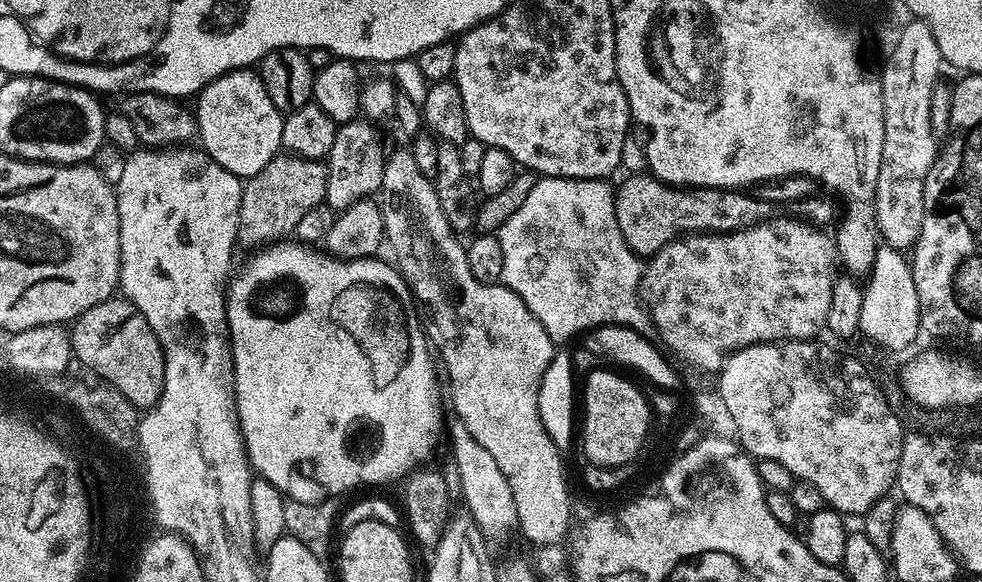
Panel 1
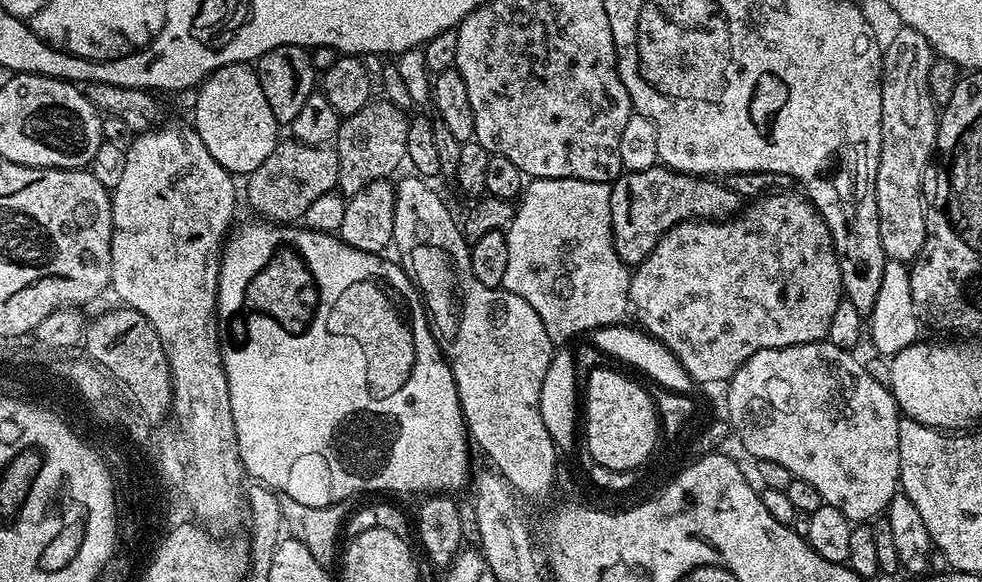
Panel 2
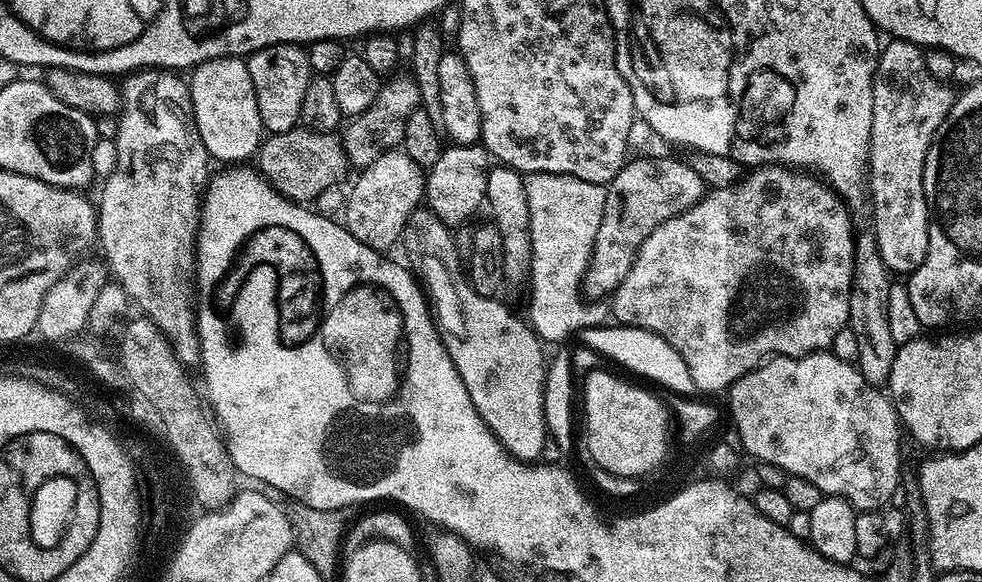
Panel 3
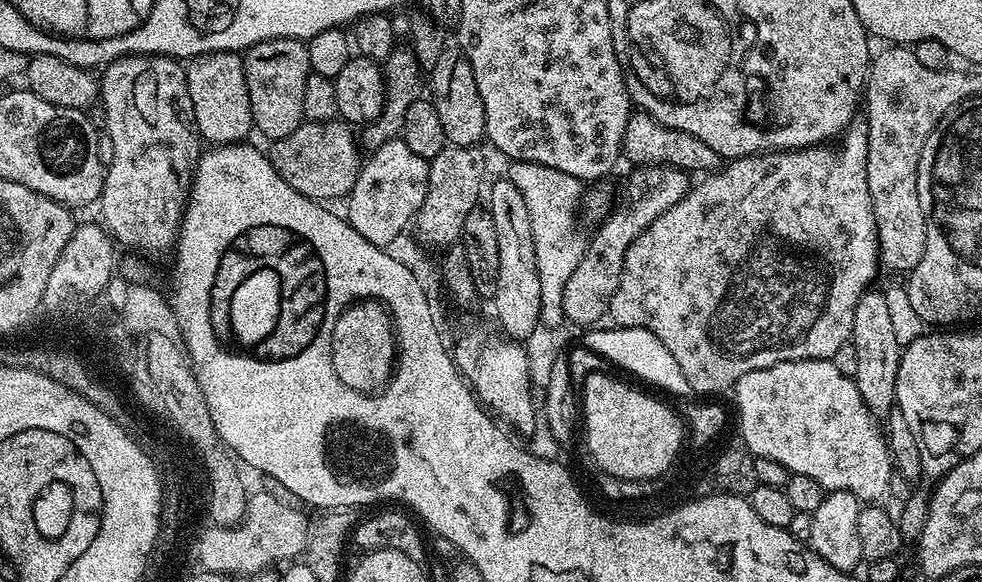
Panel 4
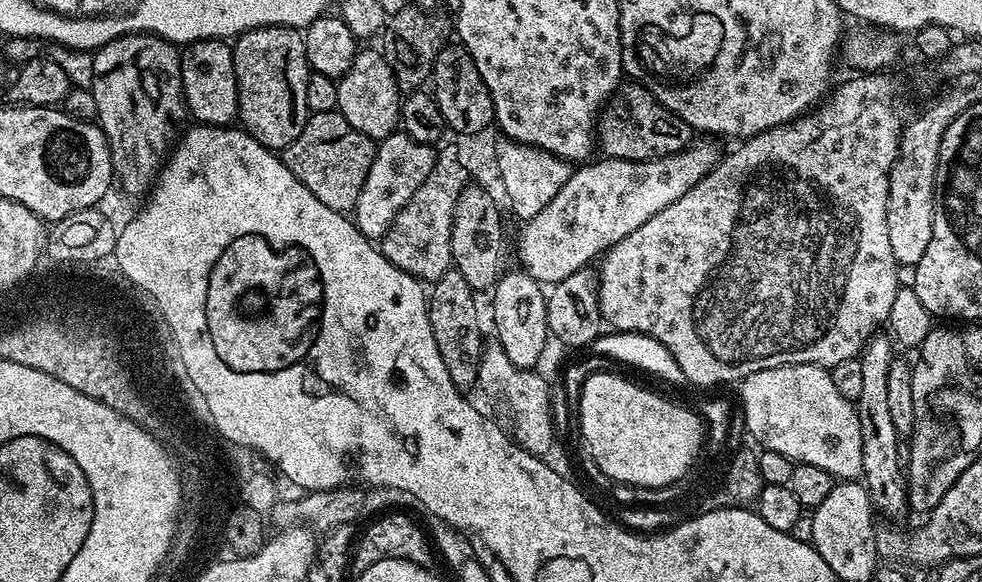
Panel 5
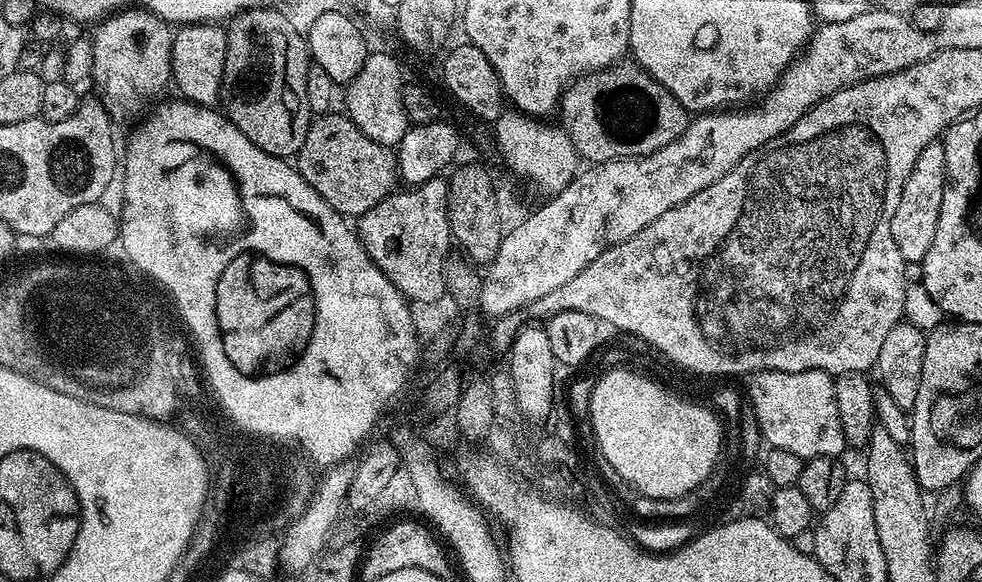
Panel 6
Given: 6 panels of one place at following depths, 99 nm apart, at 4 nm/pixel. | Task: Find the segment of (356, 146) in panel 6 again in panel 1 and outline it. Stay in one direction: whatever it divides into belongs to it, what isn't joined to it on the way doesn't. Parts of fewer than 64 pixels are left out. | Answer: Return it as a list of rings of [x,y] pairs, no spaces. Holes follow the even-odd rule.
[[[277,154],[273,160],[258,174],[247,177],[243,181],[242,206],[240,207],[240,225],[236,239],[239,247],[254,248],[253,250],[263,249],[265,246],[271,246],[277,242],[283,241],[316,207],[324,204],[324,195],[328,185],[328,170],[321,161],[306,160],[301,156],[290,156],[287,154]]]

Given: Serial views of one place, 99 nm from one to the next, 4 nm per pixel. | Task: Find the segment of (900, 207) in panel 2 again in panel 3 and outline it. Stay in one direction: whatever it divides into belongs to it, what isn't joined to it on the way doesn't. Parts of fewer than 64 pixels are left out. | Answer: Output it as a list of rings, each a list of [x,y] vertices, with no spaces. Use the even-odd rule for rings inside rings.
[[[889,39],[880,49],[880,61],[876,63],[876,73],[872,79],[872,89],[874,90],[874,118],[870,126],[870,154],[868,155],[868,186],[866,192],[870,197],[870,208],[872,204],[872,224],[876,227],[874,229],[876,245],[882,254],[882,262],[886,262],[889,273],[892,274],[897,274],[896,272],[911,274],[914,270],[918,270],[918,266],[922,266],[922,262],[926,258],[926,250],[928,249],[928,203],[926,202],[926,194],[924,193],[924,163],[926,162],[926,154],[930,150],[930,142],[934,138],[938,126],[944,121],[948,111],[952,109],[954,99],[954,92],[951,92],[951,87],[947,83],[940,83],[935,80],[927,72],[924,55],[925,53],[919,44],[911,44],[908,40]]]

